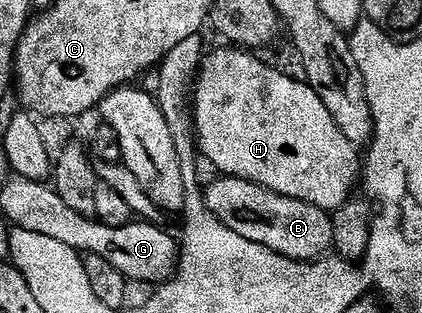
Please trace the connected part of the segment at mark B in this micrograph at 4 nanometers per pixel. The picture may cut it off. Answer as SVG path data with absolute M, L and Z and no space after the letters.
M221 175L212 185L203 189L204 205L234 234L258 242L291 260L318 260L333 251L332 217L310 202L286 198L274 190L252 180L239 180L236 176Z

